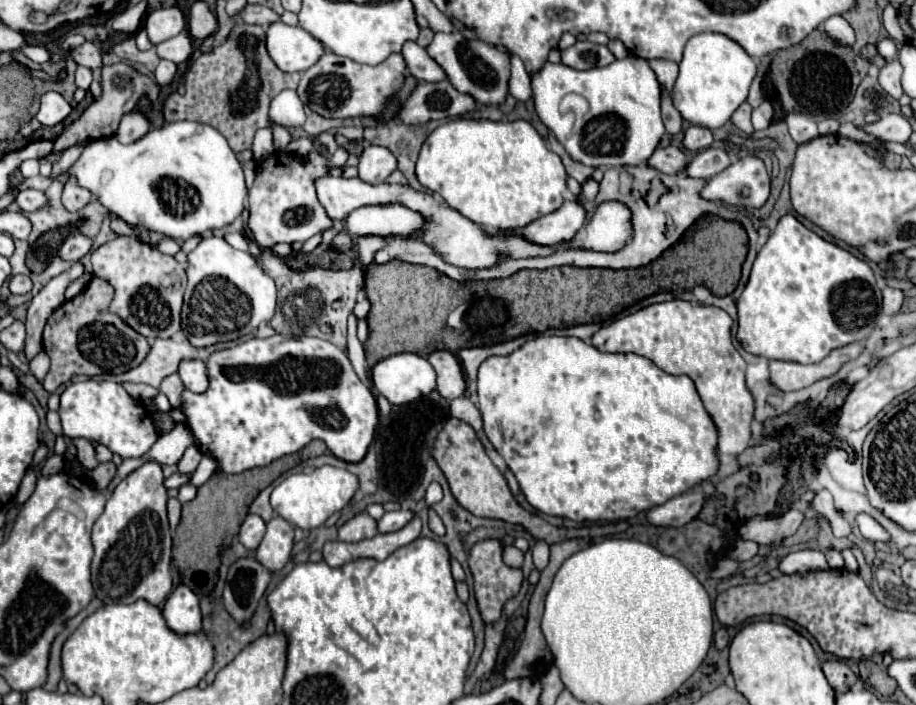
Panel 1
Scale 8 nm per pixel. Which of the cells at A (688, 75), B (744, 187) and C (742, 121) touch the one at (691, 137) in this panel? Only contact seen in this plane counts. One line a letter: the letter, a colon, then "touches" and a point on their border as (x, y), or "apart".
A: touches (703, 126)
B: apart
C: apart

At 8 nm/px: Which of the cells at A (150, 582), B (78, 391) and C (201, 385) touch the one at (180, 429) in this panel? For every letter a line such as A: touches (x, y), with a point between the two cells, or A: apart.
A: touches (155, 461)
B: touches (152, 445)
C: apart

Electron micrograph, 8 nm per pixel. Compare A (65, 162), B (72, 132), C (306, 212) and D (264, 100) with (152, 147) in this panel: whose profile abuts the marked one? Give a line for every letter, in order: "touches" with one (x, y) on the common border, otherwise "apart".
A: touches (72, 163)
B: touches (98, 138)
C: touches (247, 197)
D: touches (216, 130)

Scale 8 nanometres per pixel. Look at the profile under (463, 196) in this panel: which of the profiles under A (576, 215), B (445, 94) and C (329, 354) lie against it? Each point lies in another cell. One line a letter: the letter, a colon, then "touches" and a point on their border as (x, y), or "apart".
A: touches (541, 216)
B: touches (453, 117)
C: apart

